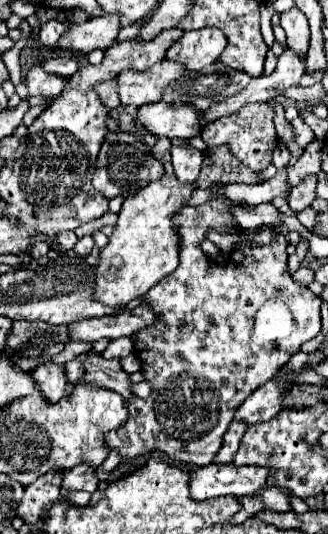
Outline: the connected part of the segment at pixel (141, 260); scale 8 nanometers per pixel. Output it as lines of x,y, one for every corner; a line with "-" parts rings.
163,175
161,181
149,183
137,195
125,199
113,235
99,253
99,265
95,265
95,301
119,311
175,271
179,263
179,237
171,217
185,205
193,191
193,185
183,185
177,177

